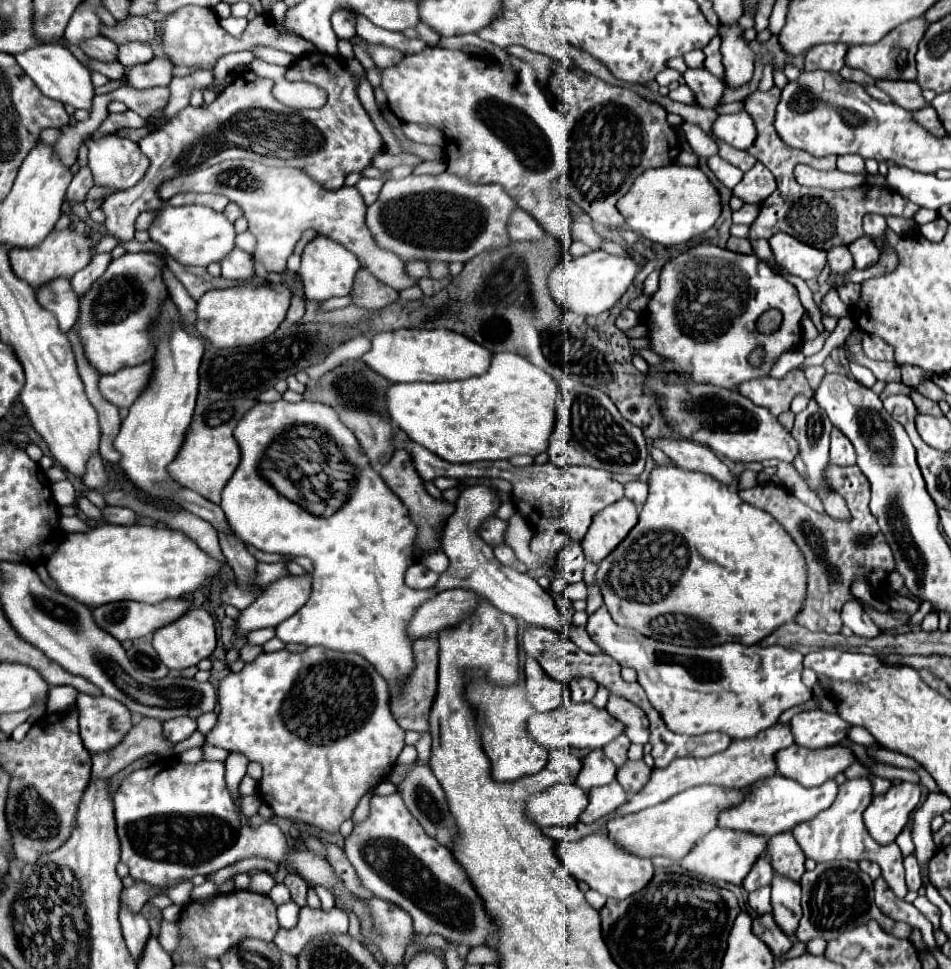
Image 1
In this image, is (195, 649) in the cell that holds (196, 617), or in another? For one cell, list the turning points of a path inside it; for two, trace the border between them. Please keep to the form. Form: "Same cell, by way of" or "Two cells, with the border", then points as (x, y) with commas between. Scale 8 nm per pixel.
Same cell, by way of (194, 630)

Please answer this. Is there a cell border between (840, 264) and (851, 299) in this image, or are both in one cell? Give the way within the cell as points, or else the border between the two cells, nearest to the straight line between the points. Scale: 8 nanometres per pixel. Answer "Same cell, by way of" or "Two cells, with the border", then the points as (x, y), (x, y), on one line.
Two cells, with the border (838, 291), (843, 286), (846, 286), (848, 283)

